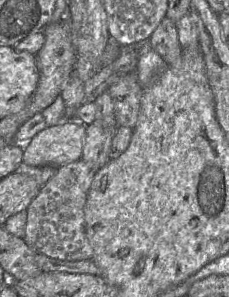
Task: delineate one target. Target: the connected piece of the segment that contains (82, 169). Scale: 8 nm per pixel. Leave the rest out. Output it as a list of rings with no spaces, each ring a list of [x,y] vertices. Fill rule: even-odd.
[[[82,159],[58,167],[26,209],[23,240],[36,253],[59,261],[92,260],[85,230],[84,206],[96,170]]]

